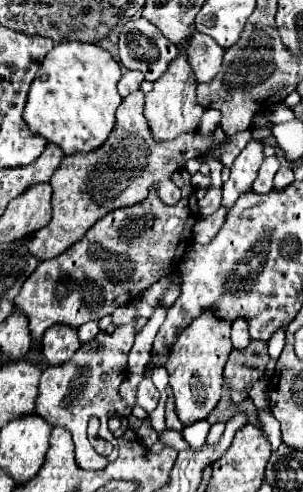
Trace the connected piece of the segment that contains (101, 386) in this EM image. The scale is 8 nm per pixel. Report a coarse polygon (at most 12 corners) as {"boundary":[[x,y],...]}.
{"boundary":[[133,325],[79,347],[41,375],[35,413],[63,425],[83,469],[117,457],[91,447],[85,429],[109,411],[119,397]]}

